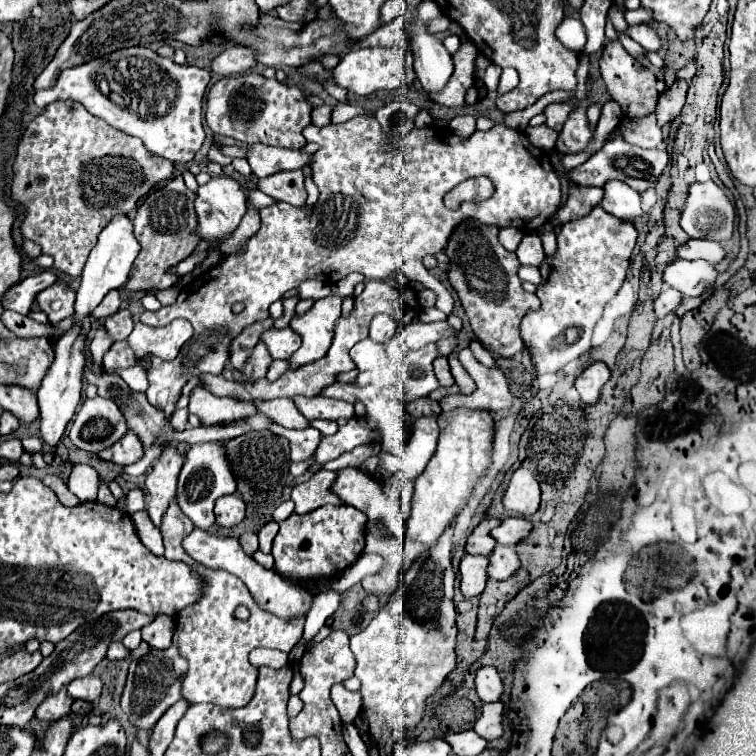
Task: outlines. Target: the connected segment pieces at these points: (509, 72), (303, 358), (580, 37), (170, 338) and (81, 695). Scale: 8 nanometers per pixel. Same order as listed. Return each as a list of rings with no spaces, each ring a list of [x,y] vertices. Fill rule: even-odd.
[[[508,67],[502,69],[502,77],[500,77],[500,85],[498,85],[498,93],[508,93],[510,89],[514,89],[518,85],[518,73],[516,69]]]
[[[330,295],[318,299],[310,311],[290,321],[290,327],[302,335],[302,347],[288,359],[292,369],[324,357],[324,353],[332,345],[332,333],[336,321],[340,319],[340,307],[342,297]]]
[[[570,13],[564,17],[564,21],[560,23],[560,27],[556,29],[556,37],[572,51],[582,51],[584,43],[586,43],[586,31],[582,27],[584,23],[576,17],[576,13]]]
[[[182,318],[156,329],[144,325],[142,321],[136,321],[134,331],[128,335],[128,343],[140,357],[152,353],[160,359],[174,359],[186,341],[192,337],[192,333],[192,325]]]
[[[88,675],[88,677],[80,677],[80,679],[74,679],[68,687],[68,695],[72,699],[82,699],[82,701],[96,701],[100,697],[100,691],[102,691],[102,681]]]

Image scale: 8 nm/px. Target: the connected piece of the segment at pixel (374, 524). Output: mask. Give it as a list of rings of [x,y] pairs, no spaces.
[[[344,467],[344,469],[338,471],[336,481],[332,483],[332,493],[336,493],[342,503],[354,505],[356,509],[360,509],[360,511],[364,511],[368,515],[370,529],[366,533],[366,549],[364,549],[364,553],[378,553],[386,561],[386,565],[384,565],[380,575],[364,577],[362,587],[368,593],[374,593],[374,595],[392,593],[398,587],[400,561],[402,561],[402,543],[404,543],[404,537],[406,537],[406,523],[398,519],[398,507],[392,505],[386,499],[382,487],[372,477],[368,477],[366,473],[362,473],[360,469],[354,469],[354,467]]]

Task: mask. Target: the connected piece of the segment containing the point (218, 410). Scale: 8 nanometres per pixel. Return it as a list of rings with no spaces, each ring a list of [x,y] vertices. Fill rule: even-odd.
[[[198,385],[192,391],[188,409],[190,409],[190,413],[196,413],[200,417],[202,425],[242,419],[242,417],[254,415],[258,411],[252,401],[250,403],[240,403],[240,401],[234,401],[230,397],[216,397],[204,385]]]

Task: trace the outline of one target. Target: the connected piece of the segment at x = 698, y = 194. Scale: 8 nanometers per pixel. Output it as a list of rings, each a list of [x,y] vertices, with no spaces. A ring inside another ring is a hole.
[[[694,183],[688,193],[686,207],[682,211],[680,225],[694,239],[724,241],[734,233],[736,209],[714,183]]]

